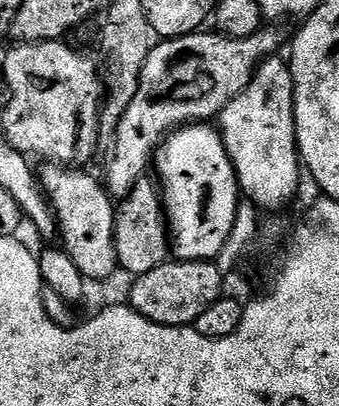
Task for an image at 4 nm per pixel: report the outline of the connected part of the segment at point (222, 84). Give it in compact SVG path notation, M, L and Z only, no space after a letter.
M263 28L247 38L229 38L227 34L217 32L195 32L179 38L168 38L159 41L150 51L148 60L144 60L144 68L140 72L140 88L136 88L136 97L128 104L128 112L124 112L124 120L120 120L120 128L116 132L110 154L110 163L106 166L104 185L111 199L121 200L132 192L134 183L147 173L146 165L151 165L156 151L163 145L168 132L173 132L187 124L206 124L217 119L225 108L252 80L256 68L265 58L275 57L282 46L282 34L278 30Z

